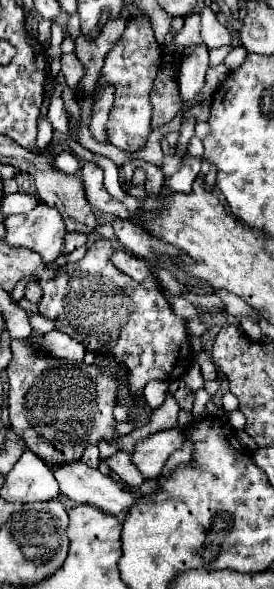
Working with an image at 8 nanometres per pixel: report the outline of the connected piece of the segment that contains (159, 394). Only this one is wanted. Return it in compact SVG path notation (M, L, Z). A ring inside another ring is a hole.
M154 380L144 388L144 398L152 410L156 410L164 402L164 398L166 398L164 388L168 388L168 380Z

